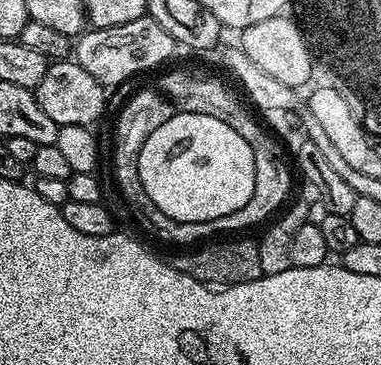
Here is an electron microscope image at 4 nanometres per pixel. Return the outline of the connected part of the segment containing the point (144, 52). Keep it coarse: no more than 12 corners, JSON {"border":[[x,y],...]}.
{"border":[[154,19],[83,31],[72,59],[113,89],[173,57]]}

